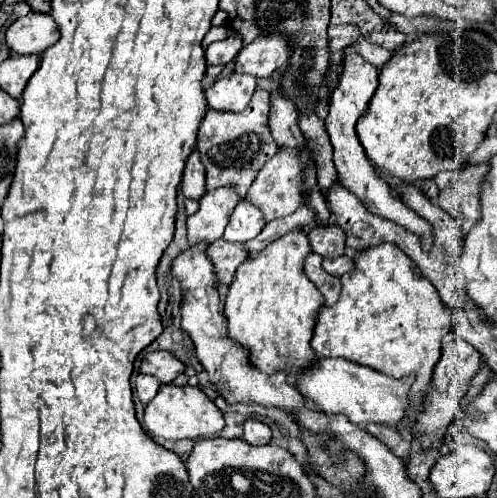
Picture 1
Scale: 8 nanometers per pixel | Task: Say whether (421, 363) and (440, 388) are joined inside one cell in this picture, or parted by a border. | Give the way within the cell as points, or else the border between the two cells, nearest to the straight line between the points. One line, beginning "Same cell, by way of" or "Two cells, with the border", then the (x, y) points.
Two cells, with the border (414, 436), (416, 433), (413, 425), (417, 413), (420, 413), (423, 405), (425, 405), (425, 395), (429, 390), (433, 369), (440, 359), (442, 349)

